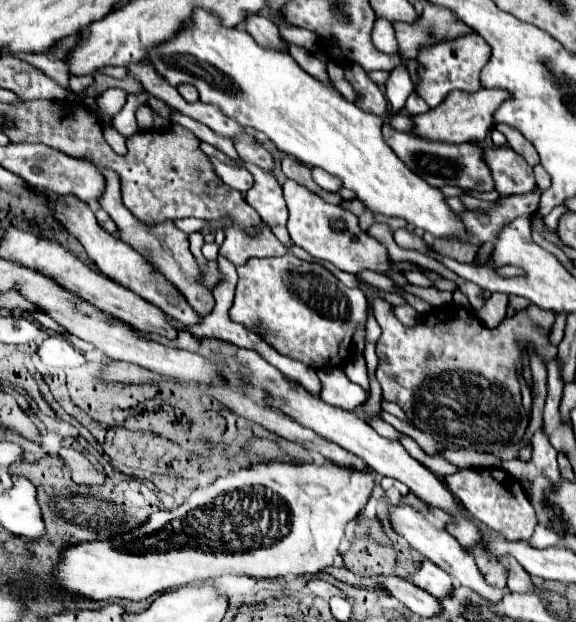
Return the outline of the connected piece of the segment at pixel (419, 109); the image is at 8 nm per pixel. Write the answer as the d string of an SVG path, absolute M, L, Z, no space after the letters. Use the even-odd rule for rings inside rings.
M411 93L409 99L407 99L407 103L405 103L405 109L407 109L411 115L415 115L415 113L425 113L425 111L429 109L429 105L427 105L417 93Z

